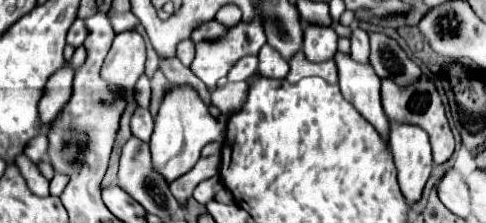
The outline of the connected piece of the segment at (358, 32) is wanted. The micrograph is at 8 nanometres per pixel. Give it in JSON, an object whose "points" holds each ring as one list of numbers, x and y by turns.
{"points":[[354,29,352,33,352,59,358,63,368,63,370,55,370,41,362,29]]}

